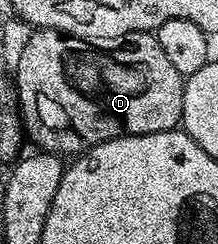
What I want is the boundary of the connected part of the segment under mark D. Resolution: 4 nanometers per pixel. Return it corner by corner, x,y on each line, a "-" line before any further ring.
36,28
31,33
16,58
16,94
20,97
19,109
29,123
36,118
36,102
40,106
40,100
46,96
66,106
71,133
76,133
87,144
108,142
125,134
166,132
181,125
186,78
174,68
174,64
170,64
155,33
139,30
125,34
119,40
97,42
75,38
73,34
61,34
59,30

